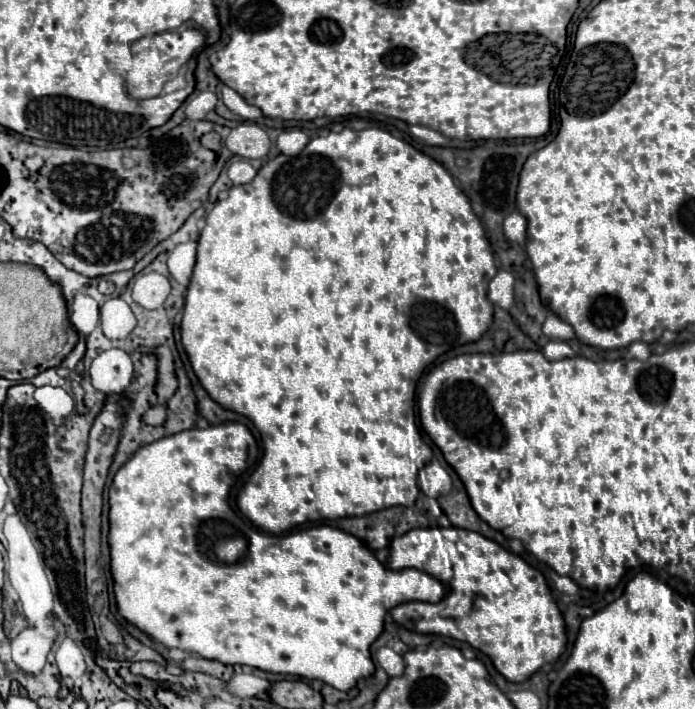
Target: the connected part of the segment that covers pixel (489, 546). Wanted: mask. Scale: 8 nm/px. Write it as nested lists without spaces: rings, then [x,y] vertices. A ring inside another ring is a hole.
[[[450,527],[442,529],[442,537],[454,569],[454,577],[448,583],[452,589],[446,599],[434,605],[398,605],[390,611],[394,621],[410,631],[448,635],[468,641],[472,647],[486,653],[508,681],[526,681],[542,665],[554,663],[566,649],[566,625],[544,575],[480,533]],[[470,575],[472,589],[462,583],[464,577]]]

